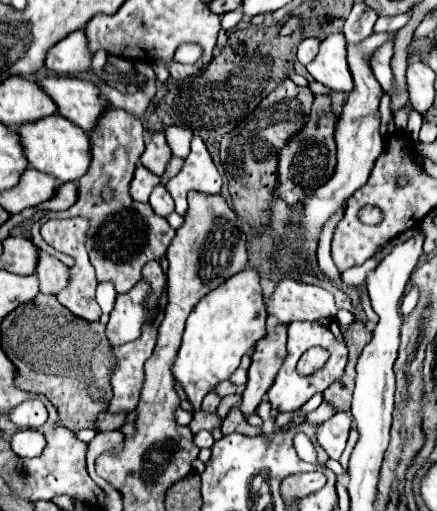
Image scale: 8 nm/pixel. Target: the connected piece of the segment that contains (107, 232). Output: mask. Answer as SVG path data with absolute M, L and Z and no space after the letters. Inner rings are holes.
M110 105L110 109L106 109L102 117L98 117L96 127L90 131L92 163L86 175L78 179L76 203L66 211L66 217L90 217L90 261L96 269L98 281L114 283L118 293L130 291L140 281L144 263L160 259L174 237L174 229L168 225L168 221L156 215L152 205L134 201L128 191L134 167L144 151L142 133L142 123L134 115L118 107ZM104 185L114 187L114 199L110 203L100 199Z

